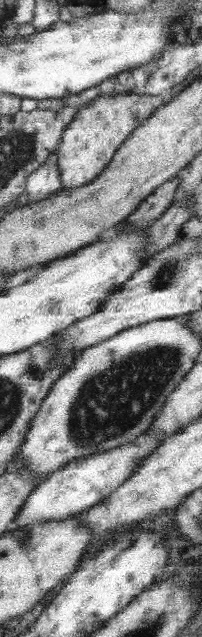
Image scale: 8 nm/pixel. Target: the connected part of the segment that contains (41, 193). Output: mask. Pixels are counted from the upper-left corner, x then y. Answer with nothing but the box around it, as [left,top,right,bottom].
[27,153,62,201]

